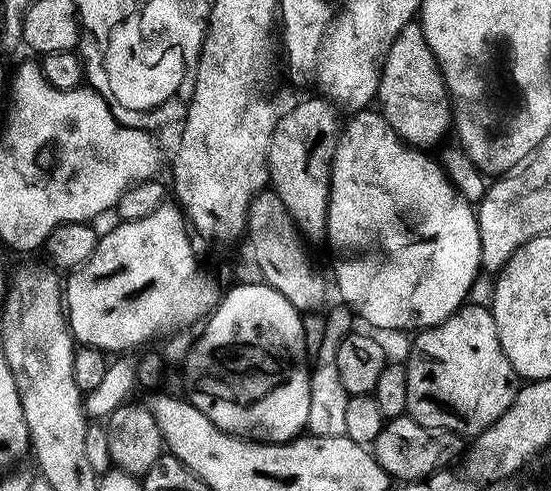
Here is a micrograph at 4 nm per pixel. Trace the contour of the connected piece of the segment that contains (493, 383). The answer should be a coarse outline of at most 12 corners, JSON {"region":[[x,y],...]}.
{"region":[[466,304],[409,349],[407,413],[476,435],[519,378],[492,308]]}

